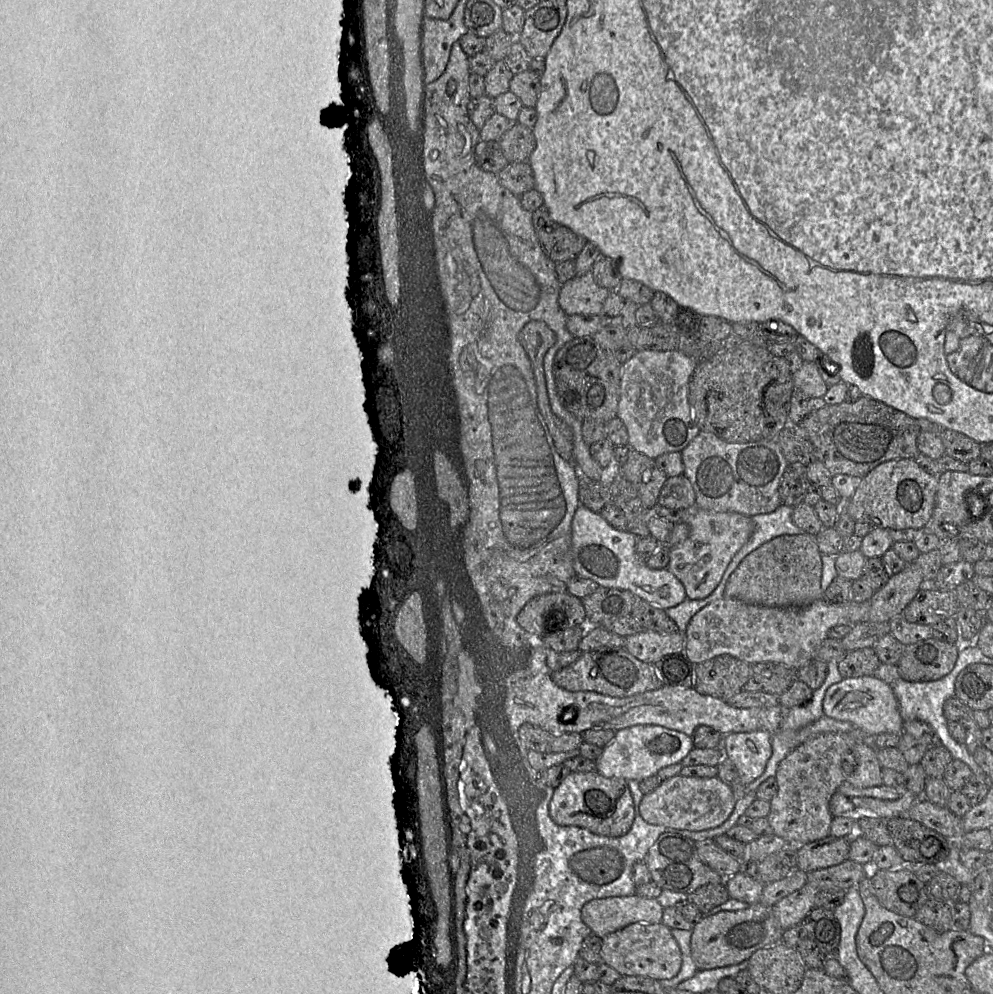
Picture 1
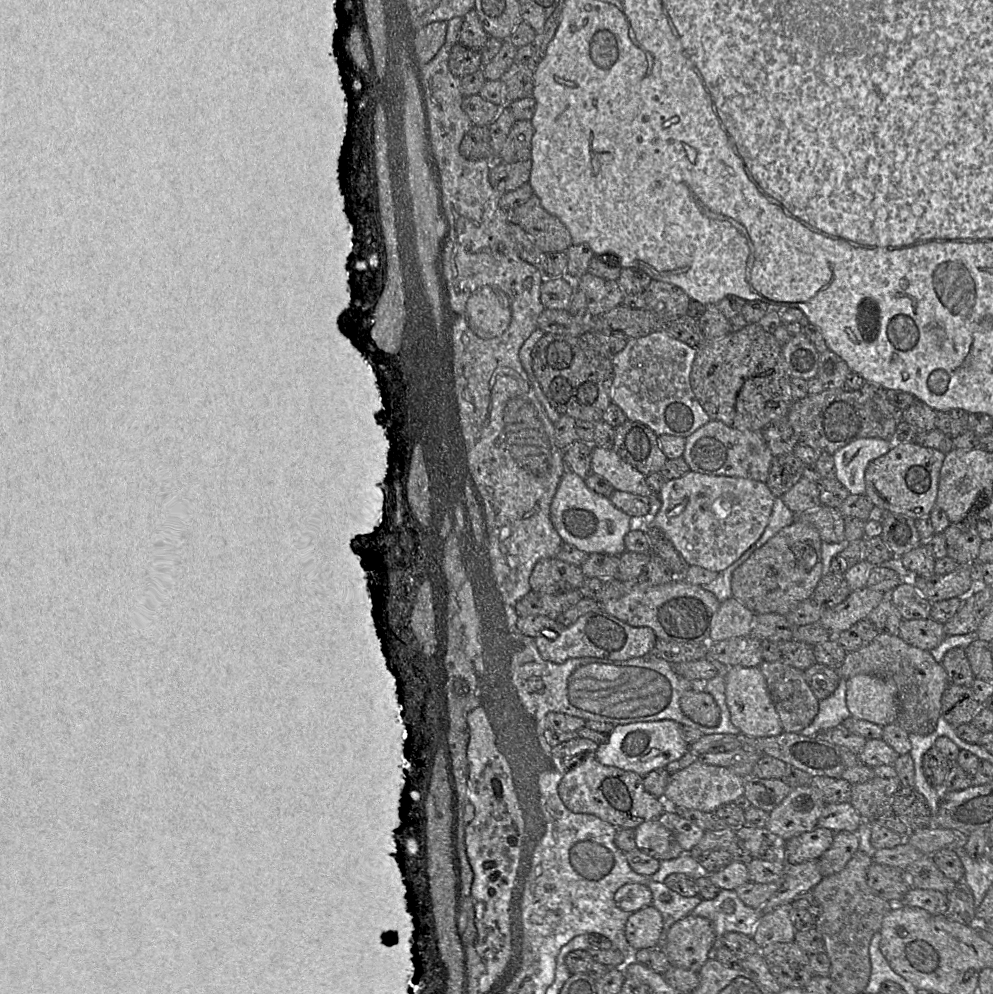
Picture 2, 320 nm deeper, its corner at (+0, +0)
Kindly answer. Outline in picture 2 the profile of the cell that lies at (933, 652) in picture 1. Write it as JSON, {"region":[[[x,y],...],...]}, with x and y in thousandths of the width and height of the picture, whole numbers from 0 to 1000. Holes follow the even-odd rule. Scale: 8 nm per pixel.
{"region":[[[934,623],[908,624],[904,639],[915,649],[938,655],[953,641],[951,628]]]}

